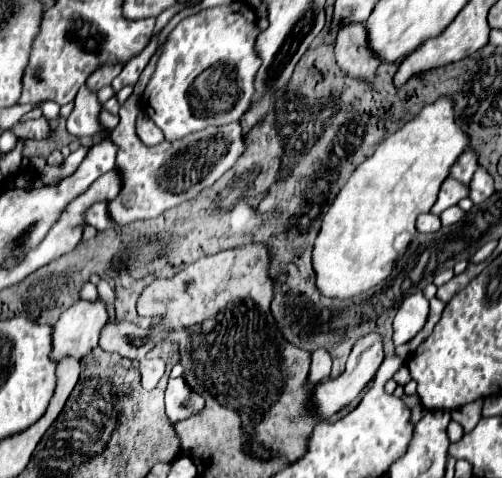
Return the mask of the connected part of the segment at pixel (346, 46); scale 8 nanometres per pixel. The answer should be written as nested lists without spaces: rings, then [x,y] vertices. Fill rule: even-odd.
[[[349,23],[339,29],[335,57],[343,71],[365,81],[371,81],[377,67],[381,65],[381,59],[377,59],[373,51],[369,51],[367,31],[363,23]]]

